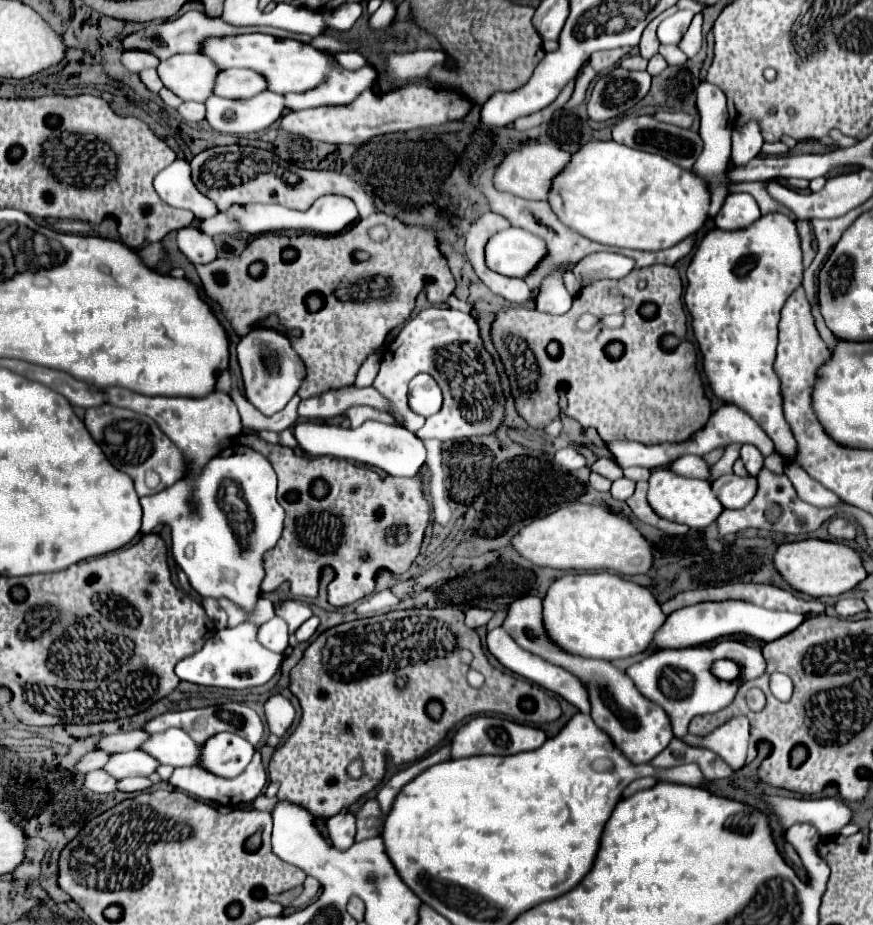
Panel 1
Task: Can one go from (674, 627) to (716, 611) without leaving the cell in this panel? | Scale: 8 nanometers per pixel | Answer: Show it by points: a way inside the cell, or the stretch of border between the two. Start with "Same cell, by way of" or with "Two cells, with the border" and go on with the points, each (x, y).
Same cell, by way of (697, 625)

